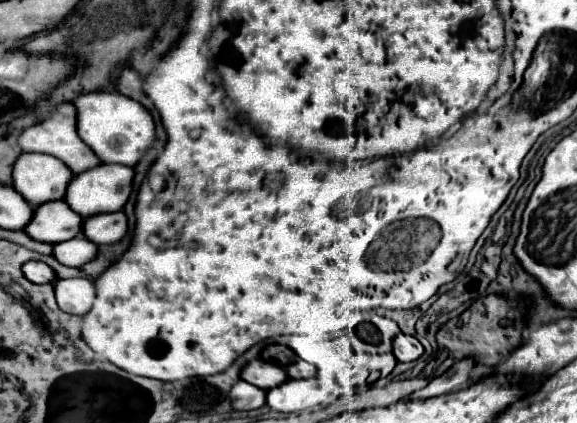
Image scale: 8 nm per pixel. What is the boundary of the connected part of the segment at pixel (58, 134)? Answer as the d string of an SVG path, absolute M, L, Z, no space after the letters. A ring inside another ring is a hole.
M61 104L57 108L57 112L43 120L41 124L37 126L31 126L27 128L21 138L19 138L19 144L23 148L23 152L41 152L41 154L51 154L51 156L57 156L59 160L63 160L75 174L79 172L87 172L95 166L101 164L101 160L97 158L97 154L79 138L77 134L77 110L73 104Z

